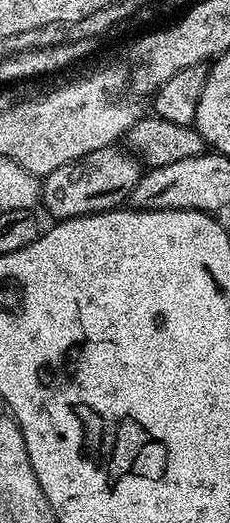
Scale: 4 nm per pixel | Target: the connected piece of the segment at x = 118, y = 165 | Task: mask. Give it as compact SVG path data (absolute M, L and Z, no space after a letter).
M115 145L97 149L42 176L41 207L52 215L52 220L76 219L82 215L113 211L130 200L133 185L137 185L143 176L144 168L126 150L118 149Z

